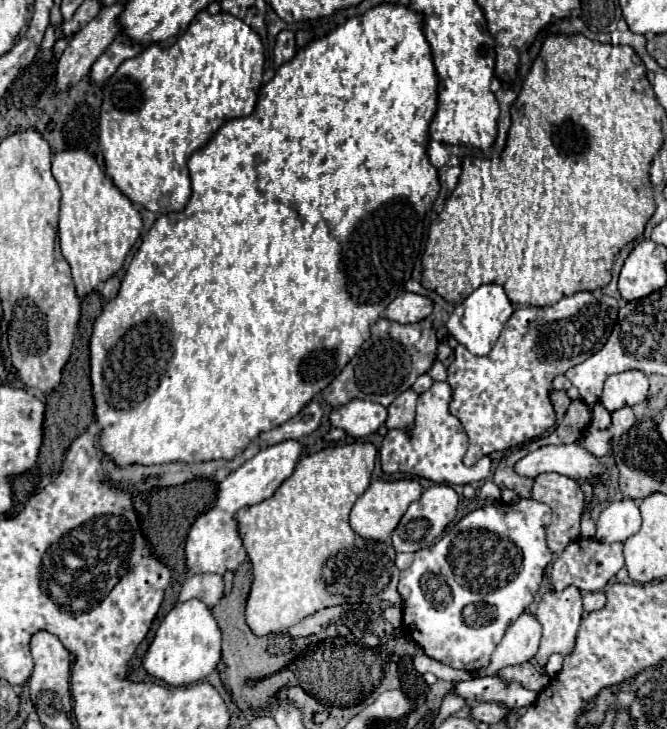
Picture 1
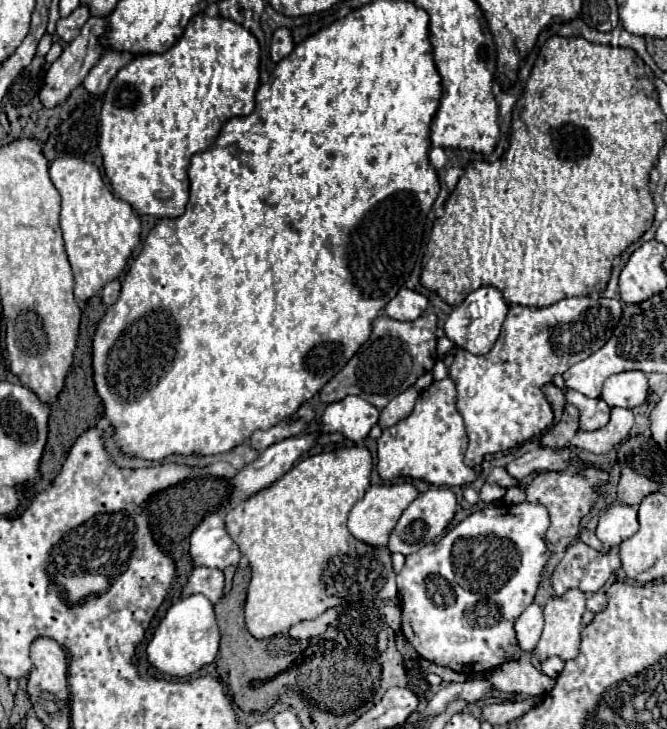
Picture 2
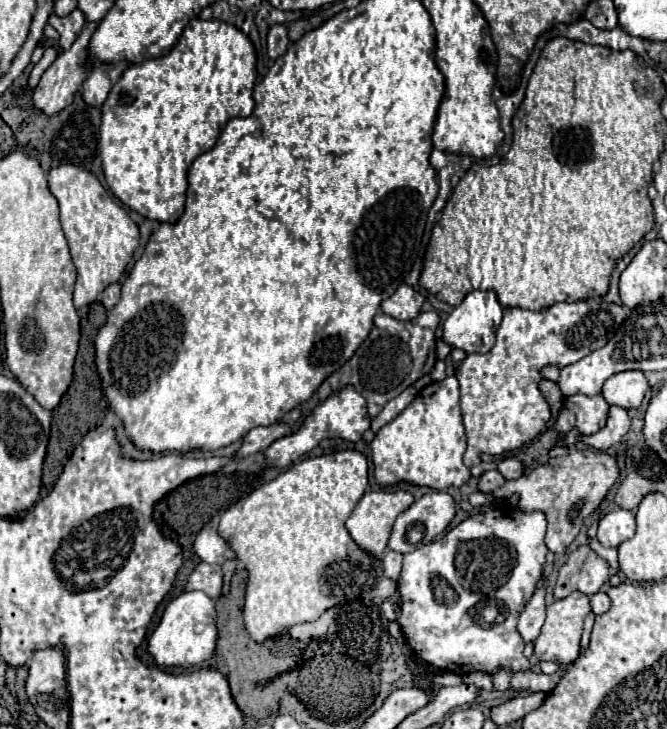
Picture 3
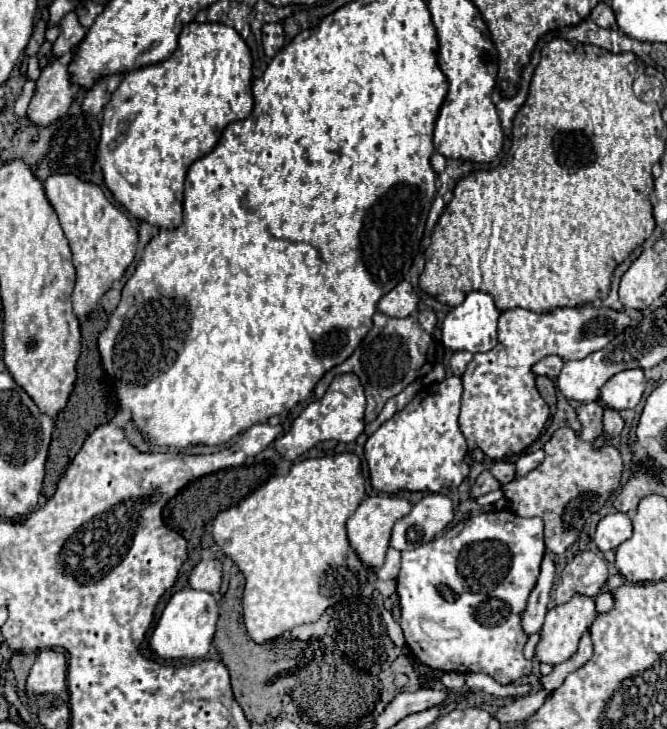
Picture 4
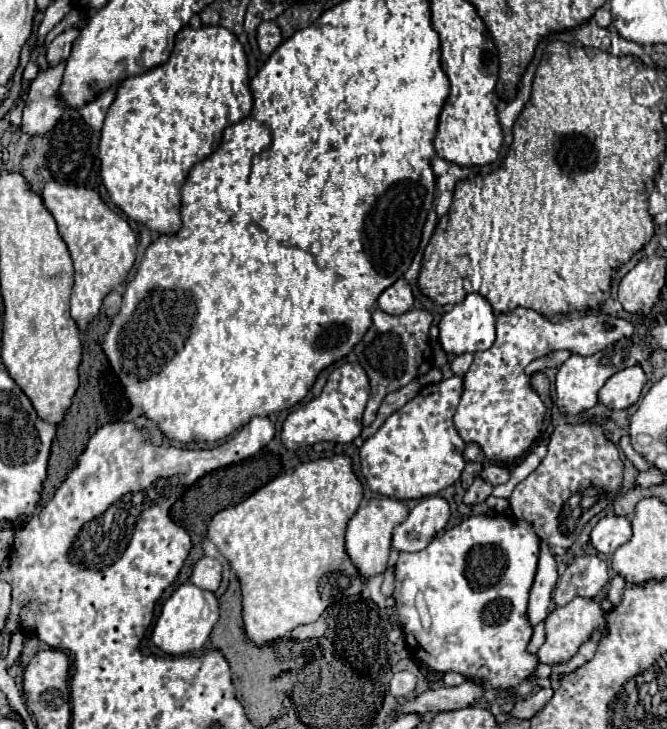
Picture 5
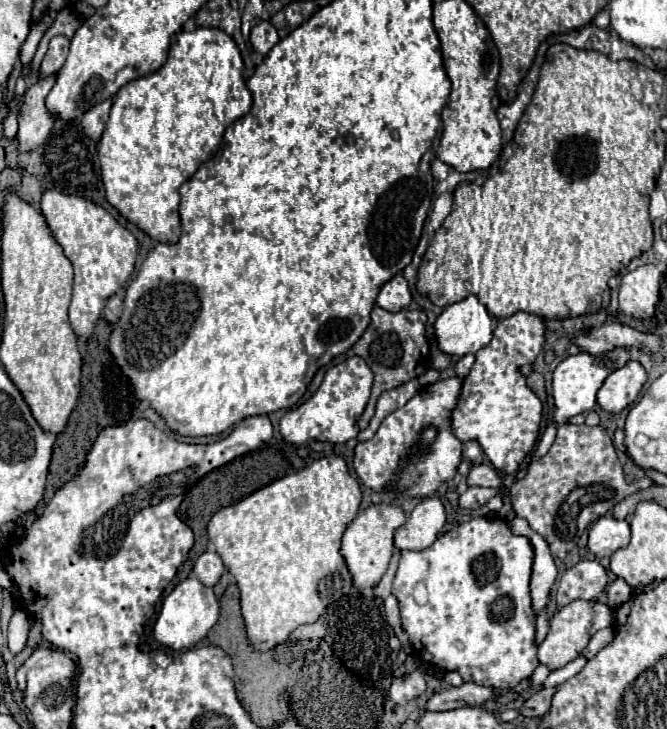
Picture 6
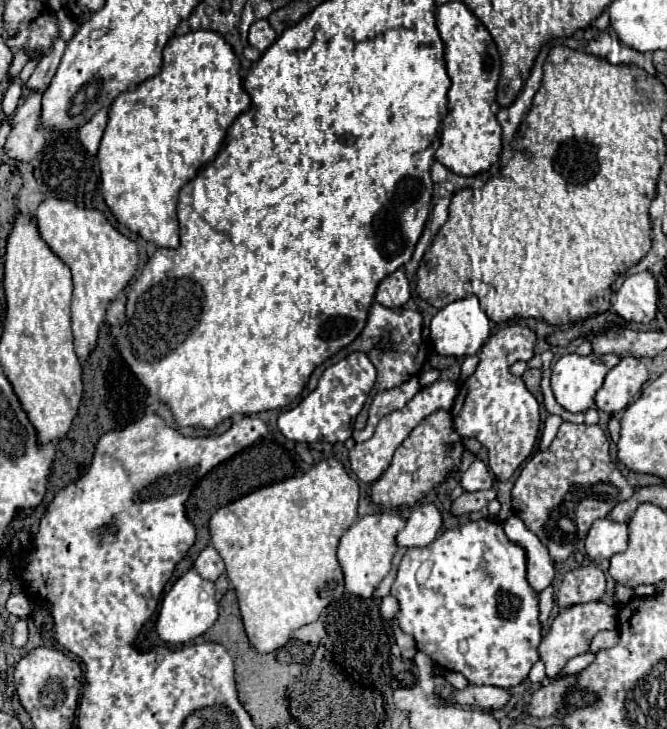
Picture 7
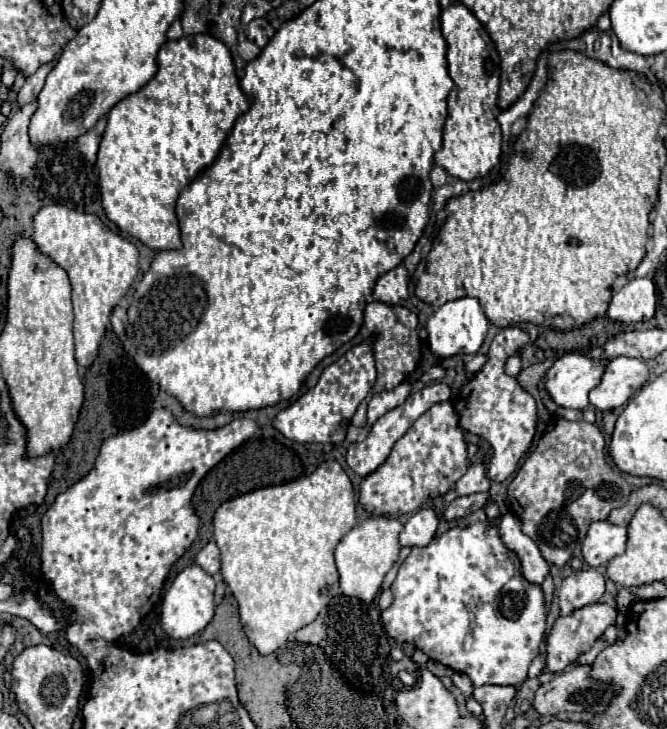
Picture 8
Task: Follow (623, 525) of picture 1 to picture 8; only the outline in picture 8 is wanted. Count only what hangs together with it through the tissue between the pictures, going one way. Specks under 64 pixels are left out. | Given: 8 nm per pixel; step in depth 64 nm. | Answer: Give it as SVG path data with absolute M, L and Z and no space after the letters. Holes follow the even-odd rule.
M608 520L592 522L582 542L582 558L590 568L608 564L614 556L624 554L624 550L626 550L626 528L616 526Z

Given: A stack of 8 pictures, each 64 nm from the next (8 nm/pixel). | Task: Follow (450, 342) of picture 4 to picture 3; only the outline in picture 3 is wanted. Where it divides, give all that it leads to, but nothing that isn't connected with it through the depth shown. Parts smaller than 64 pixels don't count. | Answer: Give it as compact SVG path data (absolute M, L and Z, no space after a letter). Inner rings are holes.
M474 290L470 292L460 306L456 306L450 316L446 318L444 322L444 336L442 340L452 346L452 348L460 348L468 354L472 352L478 352L478 354L484 354L484 352L490 352L494 342L496 342L496 330L502 322L502 306L496 298L494 292L482 292L482 290Z

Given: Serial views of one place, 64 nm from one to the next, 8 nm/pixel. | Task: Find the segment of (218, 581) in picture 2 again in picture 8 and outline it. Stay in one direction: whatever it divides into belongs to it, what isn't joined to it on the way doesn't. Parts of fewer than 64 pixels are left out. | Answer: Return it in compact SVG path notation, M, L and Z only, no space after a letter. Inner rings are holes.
M210 540L198 554L196 554L196 564L200 564L206 572L220 572L220 550L214 540Z

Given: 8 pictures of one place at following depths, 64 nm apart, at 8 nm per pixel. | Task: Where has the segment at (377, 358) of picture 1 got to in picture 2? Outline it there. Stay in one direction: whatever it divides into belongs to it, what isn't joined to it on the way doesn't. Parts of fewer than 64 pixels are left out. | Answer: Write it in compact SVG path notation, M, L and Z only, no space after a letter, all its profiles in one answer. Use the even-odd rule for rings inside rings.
M424 314L412 322L392 320L388 316L378 316L372 324L372 336L360 350L350 358L350 362L320 390L320 400L330 404L332 400L342 400L348 394L356 394L382 410L392 398L408 390L424 372L430 370L436 362L436 314ZM402 366L402 388L400 376L396 374ZM396 368L396 370L394 370ZM382 372L386 380L382 382Z

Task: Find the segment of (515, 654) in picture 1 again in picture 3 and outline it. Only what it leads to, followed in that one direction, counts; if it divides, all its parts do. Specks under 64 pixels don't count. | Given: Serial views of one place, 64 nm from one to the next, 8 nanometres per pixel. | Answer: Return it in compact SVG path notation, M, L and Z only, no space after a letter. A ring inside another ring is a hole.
M538 586L518 620L518 632L522 634L524 642L532 642L540 634L540 628L544 624L544 610L546 610L546 586Z

